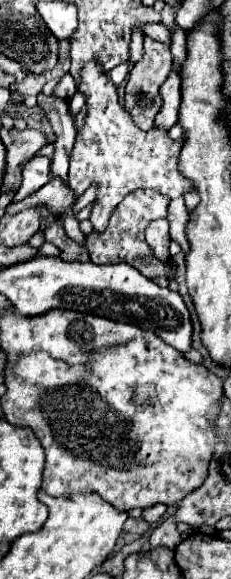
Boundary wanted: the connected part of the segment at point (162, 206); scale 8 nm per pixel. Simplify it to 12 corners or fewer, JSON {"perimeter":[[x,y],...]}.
{"perimeter":[[130,192],[104,232],[86,234],[94,264],[128,262],[148,278],[174,278],[176,262],[152,256],[146,226],[168,198]]}

